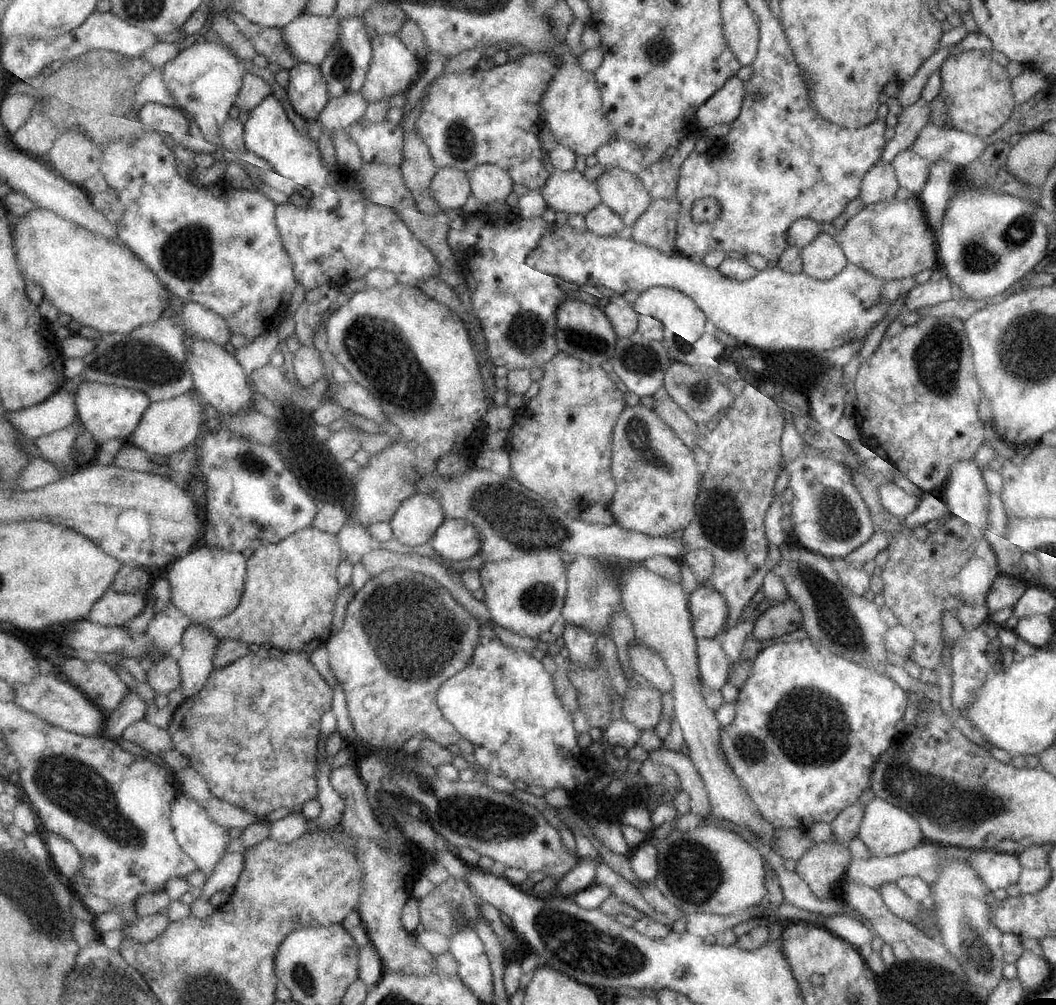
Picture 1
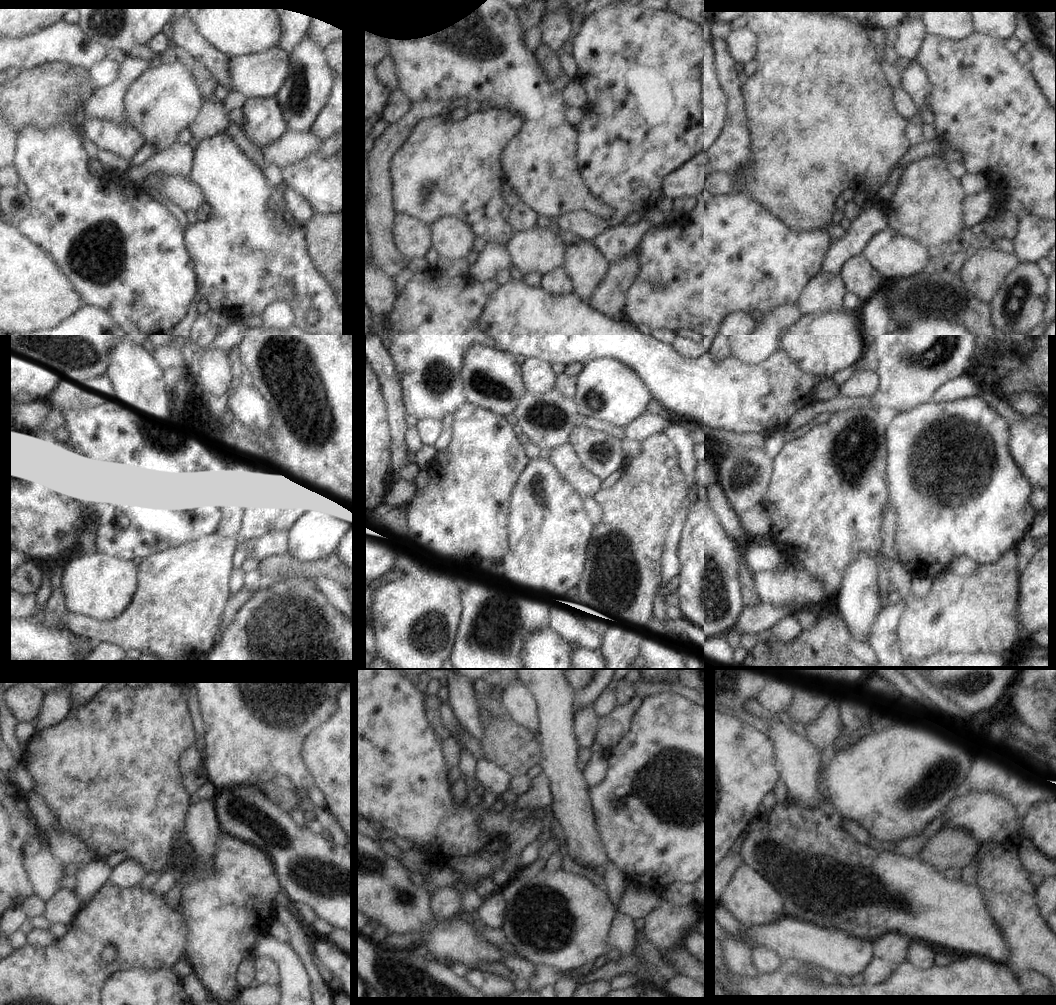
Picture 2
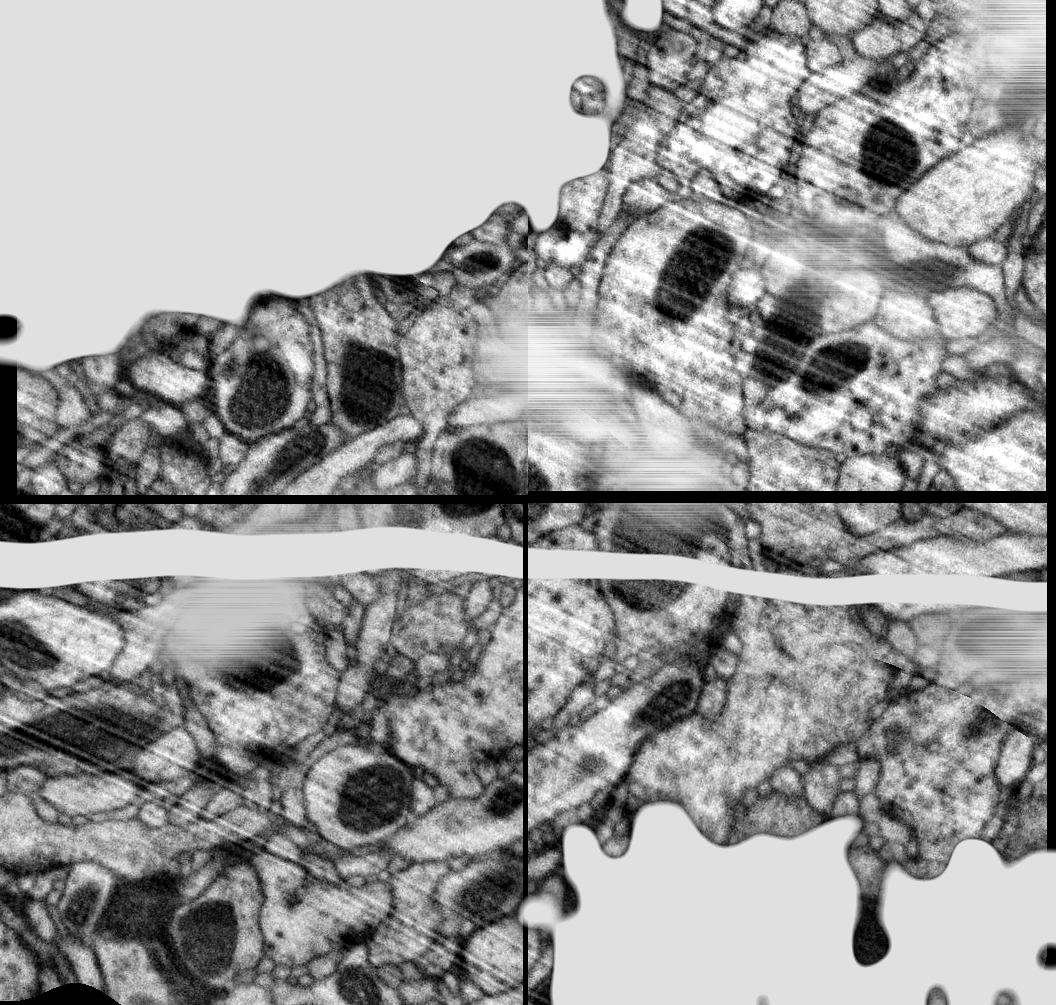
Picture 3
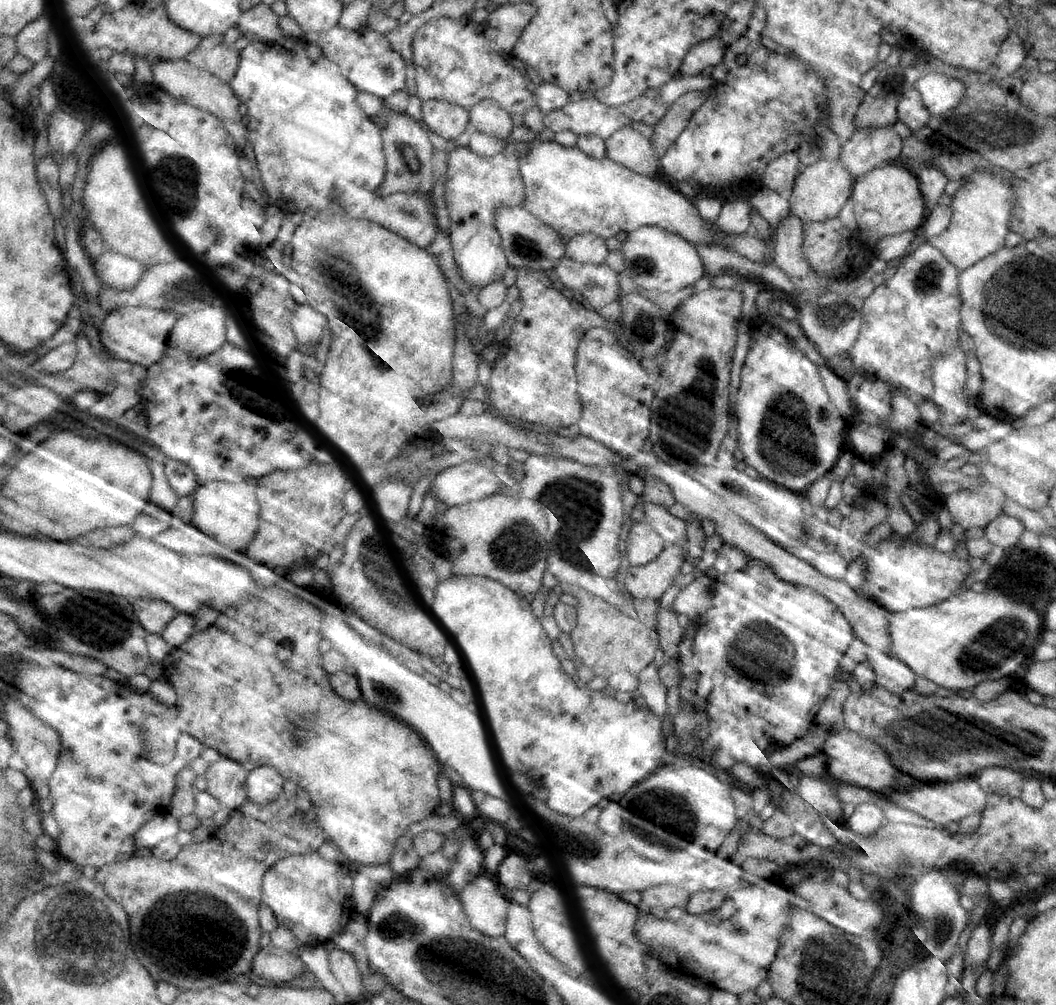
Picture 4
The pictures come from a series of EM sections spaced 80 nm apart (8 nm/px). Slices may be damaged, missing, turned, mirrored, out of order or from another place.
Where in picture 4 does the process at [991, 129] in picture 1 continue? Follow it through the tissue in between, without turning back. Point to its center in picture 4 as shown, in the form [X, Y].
[827, 6]

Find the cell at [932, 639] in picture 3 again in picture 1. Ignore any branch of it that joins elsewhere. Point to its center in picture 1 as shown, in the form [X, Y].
[164, 677]

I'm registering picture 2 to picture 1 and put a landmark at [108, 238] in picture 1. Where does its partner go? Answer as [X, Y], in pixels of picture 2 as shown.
[15, 235]

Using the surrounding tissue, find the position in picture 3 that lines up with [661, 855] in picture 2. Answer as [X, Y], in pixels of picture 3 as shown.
[262, 727]

